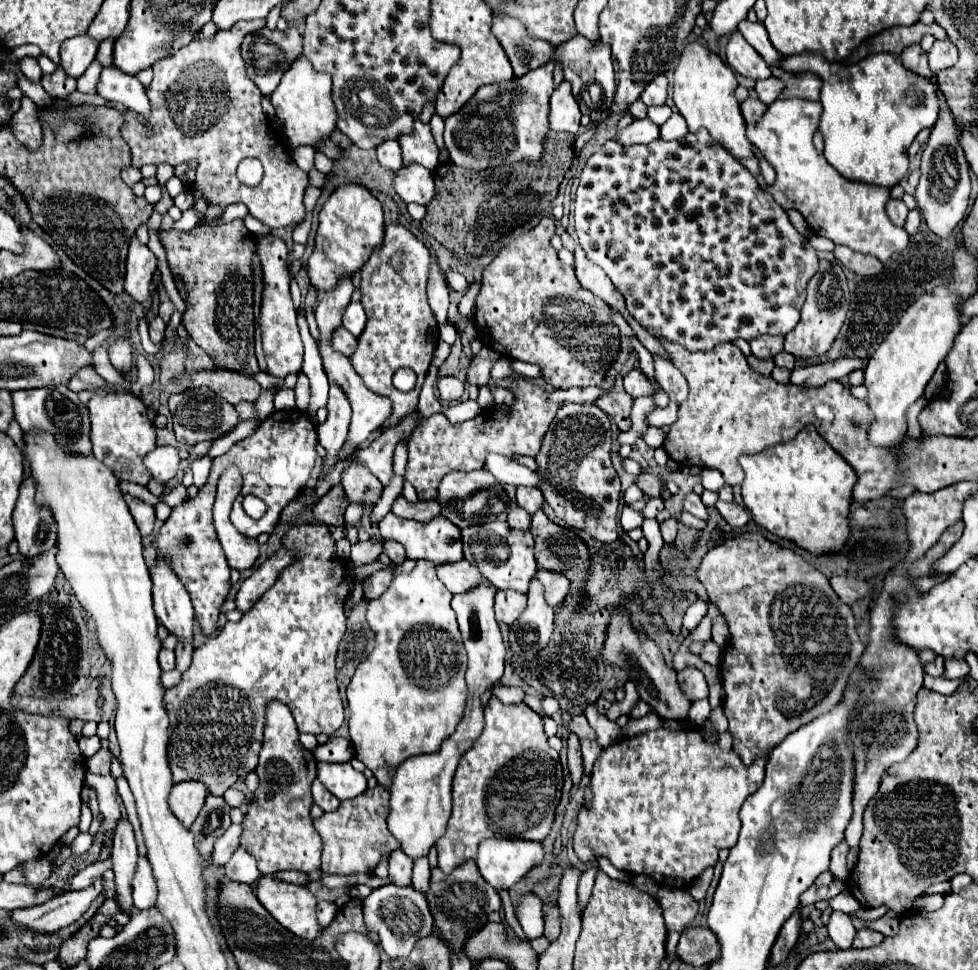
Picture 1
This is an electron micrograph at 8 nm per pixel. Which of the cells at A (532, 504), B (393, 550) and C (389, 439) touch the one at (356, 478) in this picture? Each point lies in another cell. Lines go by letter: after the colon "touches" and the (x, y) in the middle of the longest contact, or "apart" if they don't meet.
A: apart
B: apart
C: touches (368, 469)

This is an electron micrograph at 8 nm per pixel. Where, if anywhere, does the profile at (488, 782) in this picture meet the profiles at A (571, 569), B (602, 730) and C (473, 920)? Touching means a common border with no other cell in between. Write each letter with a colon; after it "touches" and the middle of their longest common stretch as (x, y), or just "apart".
A: apart
B: apart
C: touches (455, 868)

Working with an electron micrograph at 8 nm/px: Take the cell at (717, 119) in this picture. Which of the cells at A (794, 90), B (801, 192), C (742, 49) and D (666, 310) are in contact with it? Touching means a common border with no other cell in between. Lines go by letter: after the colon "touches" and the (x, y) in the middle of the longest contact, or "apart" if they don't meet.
A: apart
B: touches (748, 139)
C: touches (730, 67)
D: touches (716, 141)

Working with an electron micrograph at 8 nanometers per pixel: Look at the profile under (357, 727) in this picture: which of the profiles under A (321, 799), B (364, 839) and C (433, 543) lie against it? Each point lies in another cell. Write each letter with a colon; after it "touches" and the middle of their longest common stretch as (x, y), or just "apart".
A: apart
B: touches (383, 787)
C: touches (428, 560)

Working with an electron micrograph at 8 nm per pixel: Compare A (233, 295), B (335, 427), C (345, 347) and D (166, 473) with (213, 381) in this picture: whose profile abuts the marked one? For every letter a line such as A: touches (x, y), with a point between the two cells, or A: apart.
A: touches (234, 372)
B: apart
C: apart
D: apart

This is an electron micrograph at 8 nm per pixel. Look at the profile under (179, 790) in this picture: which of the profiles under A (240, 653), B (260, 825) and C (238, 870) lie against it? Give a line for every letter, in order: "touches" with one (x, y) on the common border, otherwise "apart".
A: touches (195, 781)
B: apart
C: apart

